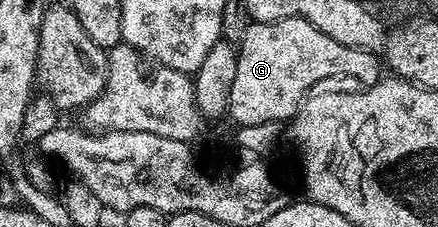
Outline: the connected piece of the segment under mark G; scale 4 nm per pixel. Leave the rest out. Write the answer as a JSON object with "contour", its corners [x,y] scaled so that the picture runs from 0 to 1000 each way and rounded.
{"contour":[[[648,84],[626,101],[571,97],[541,207],[537,361],[527,374],[518,507],[550,559],[589,559],[603,542],[630,551],[639,524],[660,533],[678,502],[689,458],[687,414],[719,357],[731,357],[751,326],[765,330],[767,317],[785,330],[790,313],[831,335],[840,352],[863,348],[872,295],[872,264],[854,229],[774,198],[774,181],[756,181],[747,145],[728,145],[728,128],[719,128],[719,110],[710,110],[696,84]]]}

